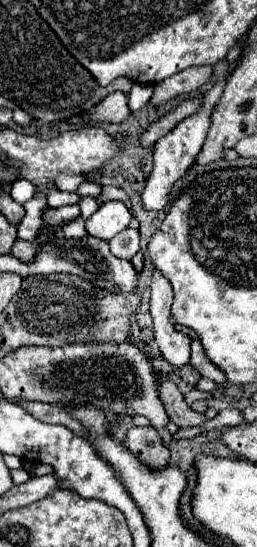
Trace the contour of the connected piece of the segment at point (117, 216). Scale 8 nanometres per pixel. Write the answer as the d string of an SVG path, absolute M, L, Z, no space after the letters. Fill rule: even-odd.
M106 201L100 205L100 209L86 221L86 231L92 237L110 241L116 233L128 227L132 219L132 213L128 207L120 201Z

